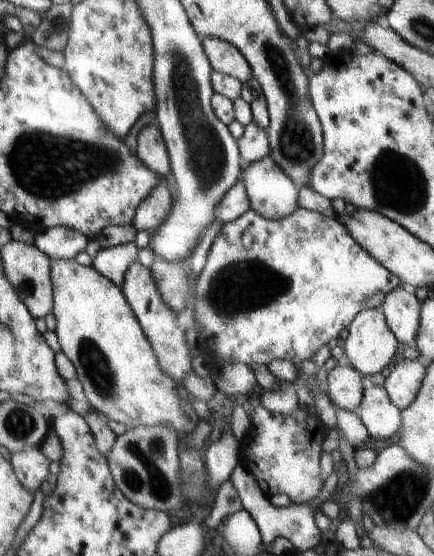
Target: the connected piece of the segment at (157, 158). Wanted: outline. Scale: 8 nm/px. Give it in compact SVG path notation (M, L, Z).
M148 124L139 131L136 155L161 177L170 171L170 158L157 124Z

